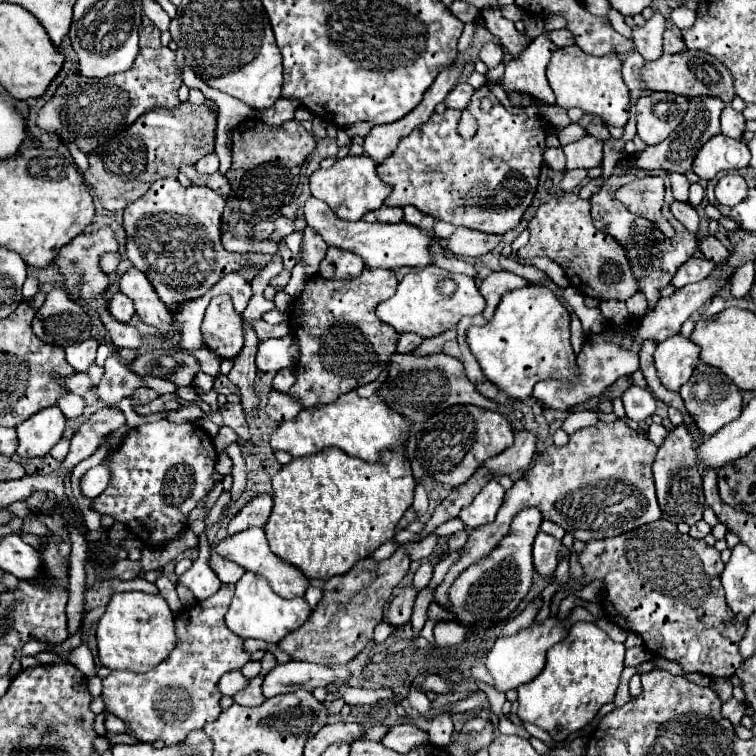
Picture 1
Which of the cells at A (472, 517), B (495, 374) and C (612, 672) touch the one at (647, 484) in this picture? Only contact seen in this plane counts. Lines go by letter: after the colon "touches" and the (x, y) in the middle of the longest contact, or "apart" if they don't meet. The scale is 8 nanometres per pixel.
A: touches (495, 516)
B: apart
C: apart

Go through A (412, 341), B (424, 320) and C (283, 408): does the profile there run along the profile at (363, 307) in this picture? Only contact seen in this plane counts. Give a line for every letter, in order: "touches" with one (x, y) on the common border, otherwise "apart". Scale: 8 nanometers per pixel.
A: touches (397, 342)
B: touches (379, 318)
C: touches (296, 397)

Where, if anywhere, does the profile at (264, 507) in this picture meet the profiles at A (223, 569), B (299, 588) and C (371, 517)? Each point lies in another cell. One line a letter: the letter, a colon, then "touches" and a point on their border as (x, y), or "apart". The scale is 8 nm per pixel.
A: apart
B: touches (246, 529)
C: touches (271, 511)

